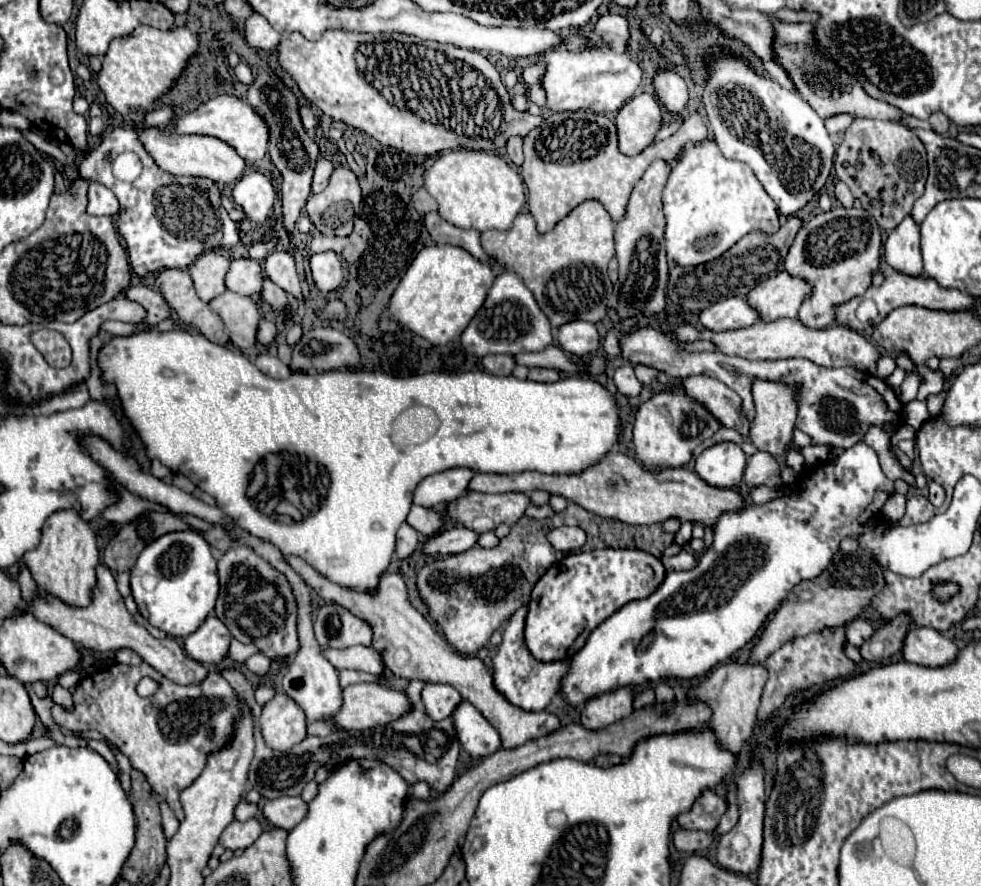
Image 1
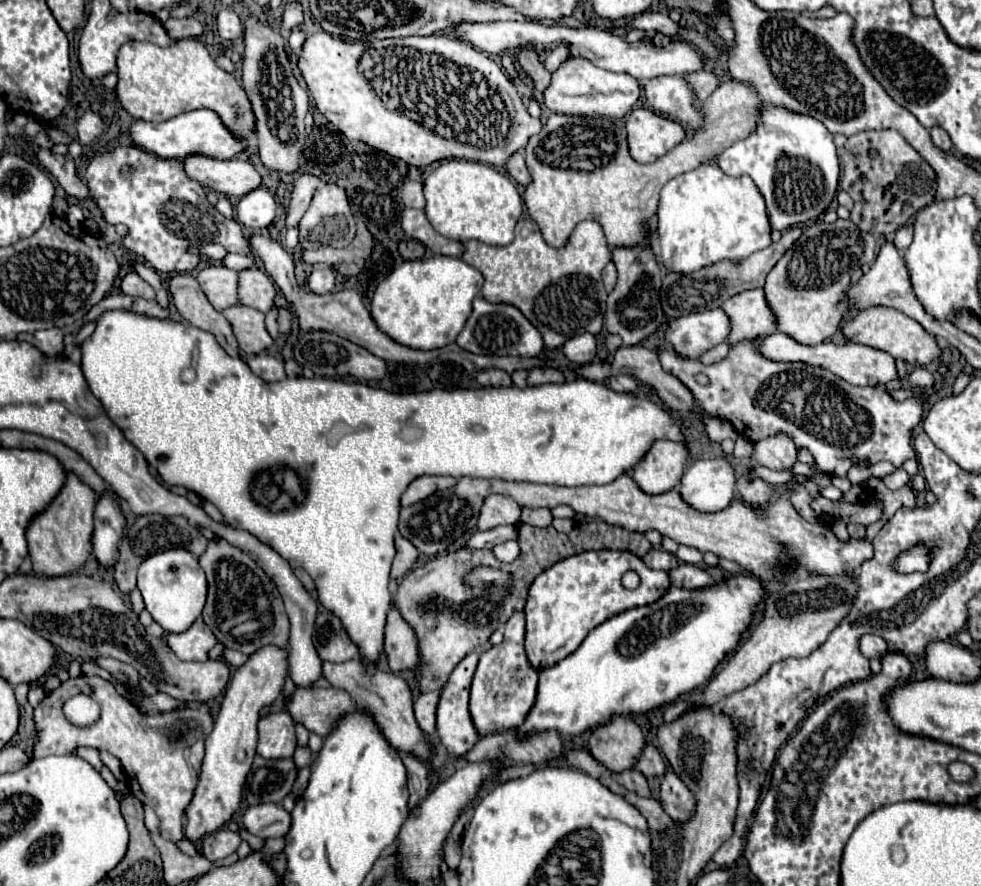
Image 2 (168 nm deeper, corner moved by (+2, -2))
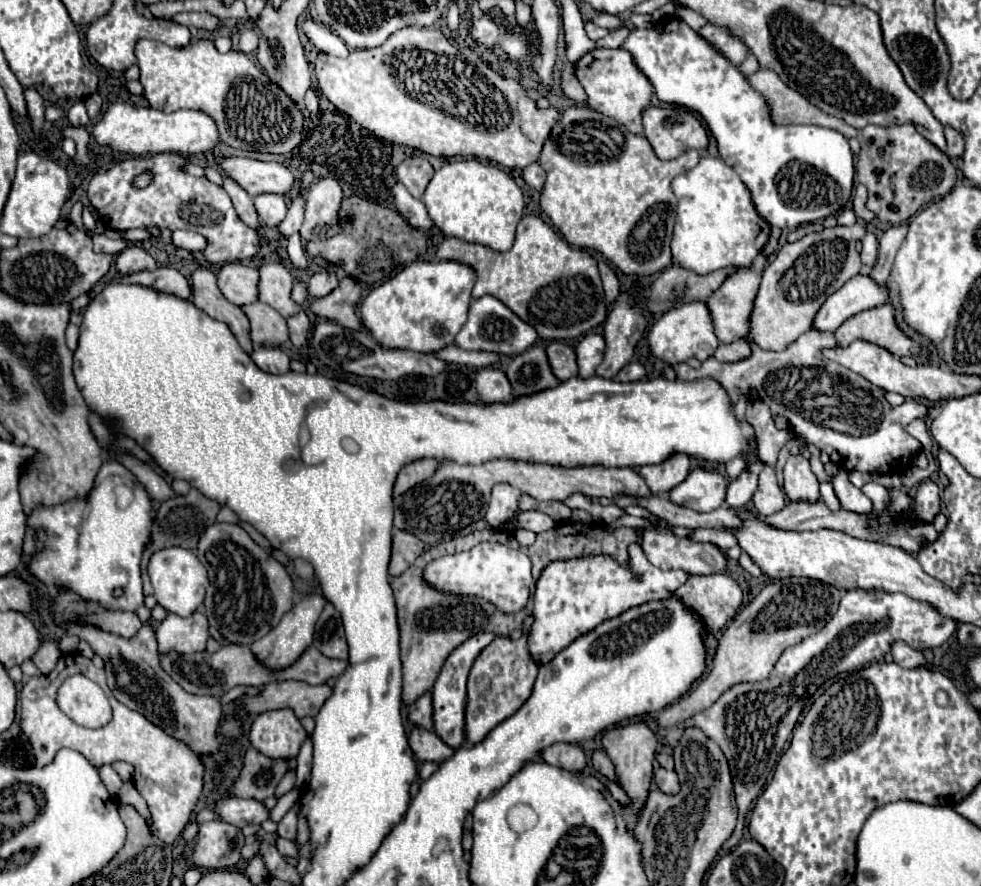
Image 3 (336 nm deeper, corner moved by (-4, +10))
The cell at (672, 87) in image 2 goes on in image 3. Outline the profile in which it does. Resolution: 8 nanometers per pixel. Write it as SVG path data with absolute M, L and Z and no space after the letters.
M671 16L645 30L631 28L621 48L632 54L637 68L643 76L649 78L661 102L687 106L705 118L715 136L721 158L741 176L743 184L751 192L755 210L771 228L795 230L799 224L835 216L849 202L853 192L855 166L847 138L821 126L775 126L771 122L765 96L753 90L747 76L681 18Z

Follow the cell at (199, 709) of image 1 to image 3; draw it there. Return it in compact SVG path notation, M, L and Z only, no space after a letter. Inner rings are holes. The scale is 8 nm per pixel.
M79 652L63 654L57 660L57 666L49 674L35 676L25 682L21 690L21 732L31 740L37 758L35 764L37 768L43 768L49 762L53 762L57 750L61 748L71 748L81 752L95 768L101 768L103 764L115 764L119 760L133 764L135 788L147 800L151 812L149 830L161 842L173 844L177 836L183 832L183 828L189 824L193 806L197 804L197 798L203 790L201 758L191 750L187 750L183 742L163 734L163 730L147 722L139 712L131 712L127 706L117 702L107 690L105 674L101 670L95 670L93 662L89 658L83 658ZM77 670L85 676L91 676L97 684L101 684L111 700L113 720L99 730L83 730L55 706L55 690L61 686L63 678L77 674Z

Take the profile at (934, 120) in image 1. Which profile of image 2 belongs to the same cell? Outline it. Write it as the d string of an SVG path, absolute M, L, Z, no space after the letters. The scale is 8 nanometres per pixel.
M933 126L931 130L929 130L929 134L931 134L931 140L941 148L941 150L951 150L951 140L949 140L949 134L943 130L943 128L939 128L939 126Z

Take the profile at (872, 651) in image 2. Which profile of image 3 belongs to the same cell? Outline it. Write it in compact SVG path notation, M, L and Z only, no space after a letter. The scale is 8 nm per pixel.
M895 642L895 646L891 648L891 654L893 654L895 662L903 668L919 668L919 666L927 664L923 652L909 648L905 642Z

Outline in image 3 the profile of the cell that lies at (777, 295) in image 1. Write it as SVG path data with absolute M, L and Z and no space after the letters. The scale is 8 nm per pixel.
M763 253L758 254L749 268L735 270L733 274L729 274L725 278L725 282L705 300L709 314L711 314L711 320L713 320L713 332L721 344L729 344L733 340L739 340L747 332L747 318L751 316L751 306L753 306L755 294L759 290L762 271L766 265L767 256Z

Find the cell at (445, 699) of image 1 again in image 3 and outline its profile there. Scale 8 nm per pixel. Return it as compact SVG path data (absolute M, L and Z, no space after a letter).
M423 694L423 698L419 698L415 704L409 706L407 710L407 718L411 724L425 728L425 730L433 730L431 726L431 694Z

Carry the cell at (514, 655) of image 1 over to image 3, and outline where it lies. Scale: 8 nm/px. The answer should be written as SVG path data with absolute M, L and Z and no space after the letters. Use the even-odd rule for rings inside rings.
M529 616L525 620L525 632L519 640L497 636L475 658L471 674L469 674L469 682L467 682L467 706L465 706L465 742L467 744L471 744L471 746L479 744L499 722L503 722L505 718L515 714L523 706L523 702L531 696L533 684L537 678L537 664L529 656L527 640L525 640L531 622L533 622L533 616ZM481 674L485 674L493 682L493 690L489 692L489 696L479 696L475 692L475 680Z

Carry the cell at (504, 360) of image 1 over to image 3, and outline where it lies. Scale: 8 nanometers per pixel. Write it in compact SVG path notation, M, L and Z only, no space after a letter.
M483 368L477 374L477 394L481 404L511 404L511 384L507 382L505 372Z

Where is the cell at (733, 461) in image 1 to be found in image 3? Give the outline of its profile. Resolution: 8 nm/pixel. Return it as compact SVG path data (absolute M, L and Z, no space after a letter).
M697 468L689 472L687 480L669 492L669 500L695 512L711 512L723 506L727 482L719 472Z

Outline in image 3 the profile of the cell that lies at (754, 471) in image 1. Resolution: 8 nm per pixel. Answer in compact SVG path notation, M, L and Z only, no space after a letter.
M765 466L759 474L759 488L753 494L753 504L759 516L769 516L775 514L779 510L783 510L785 506L785 494L781 492L777 478L775 478L775 470L771 466Z

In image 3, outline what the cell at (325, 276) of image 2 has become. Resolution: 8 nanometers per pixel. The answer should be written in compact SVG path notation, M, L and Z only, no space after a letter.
M317 272L309 280L309 294L313 298L323 298L329 292L333 292L337 288L337 284L339 284L339 280L333 272Z

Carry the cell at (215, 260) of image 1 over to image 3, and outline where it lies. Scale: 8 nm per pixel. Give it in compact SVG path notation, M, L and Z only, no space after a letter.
M243 262L225 264L217 272L217 280L219 280L219 290L223 292L223 296L237 306L253 304L259 296L259 290L257 290L259 272L257 268L251 268Z

